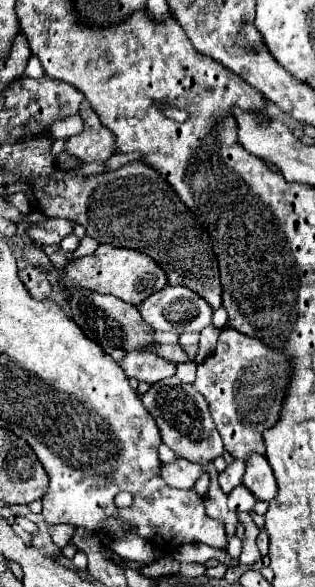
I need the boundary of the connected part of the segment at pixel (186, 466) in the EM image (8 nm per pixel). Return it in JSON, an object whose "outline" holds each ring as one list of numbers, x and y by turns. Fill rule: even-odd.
{"outline":[[179,458,169,464,161,462,161,478,173,488,191,488,199,476,201,476,201,466,189,460]]}

